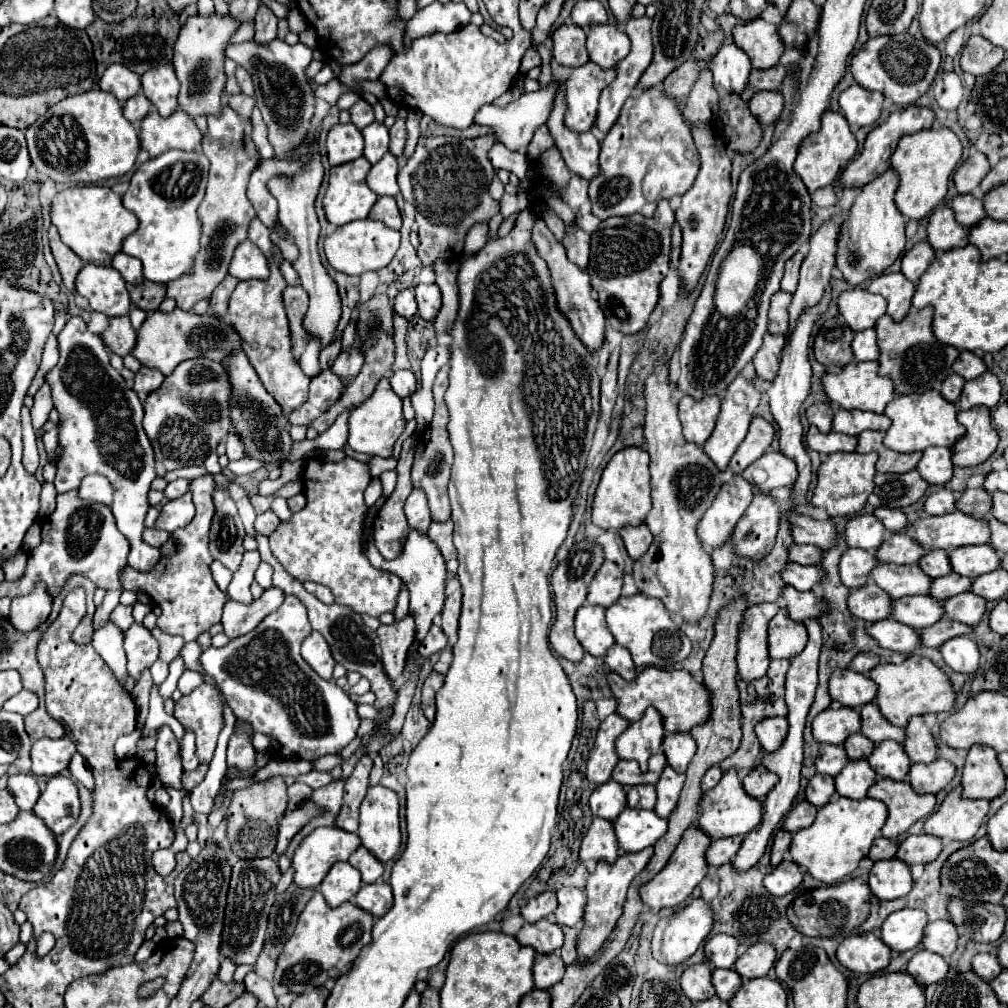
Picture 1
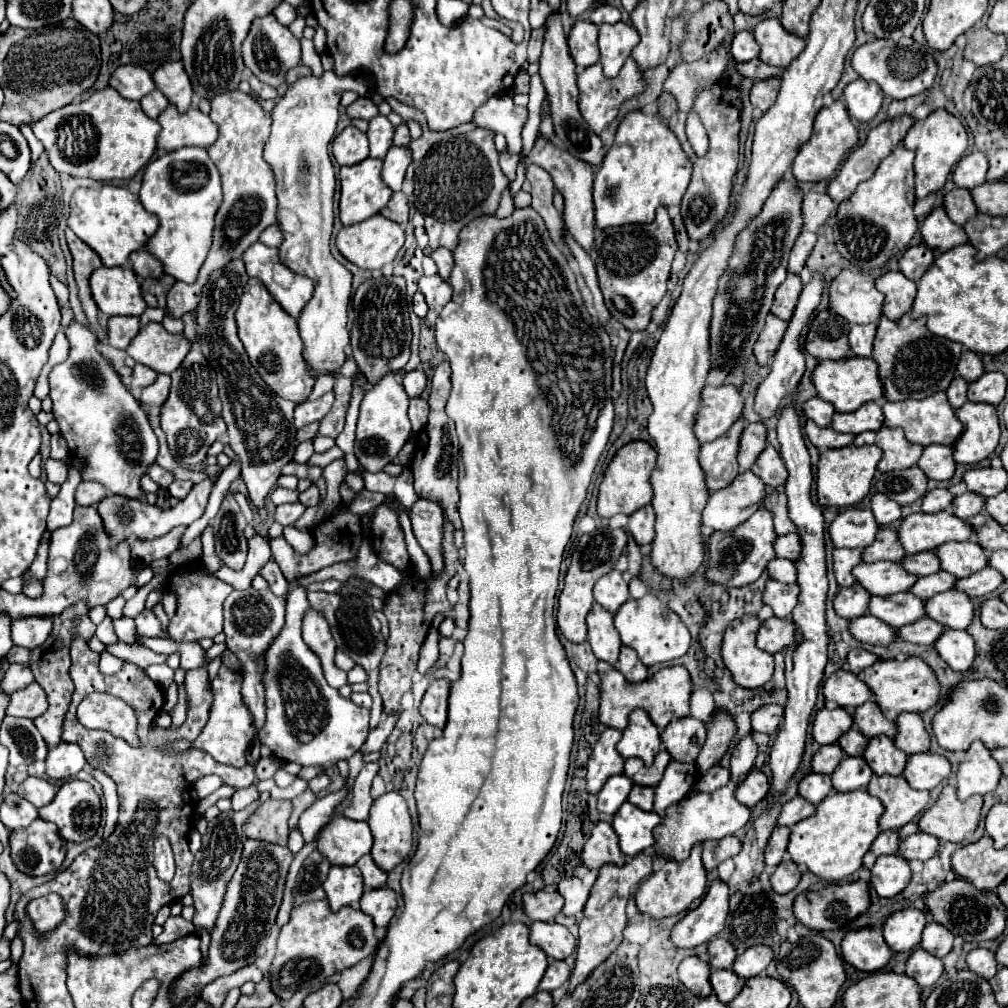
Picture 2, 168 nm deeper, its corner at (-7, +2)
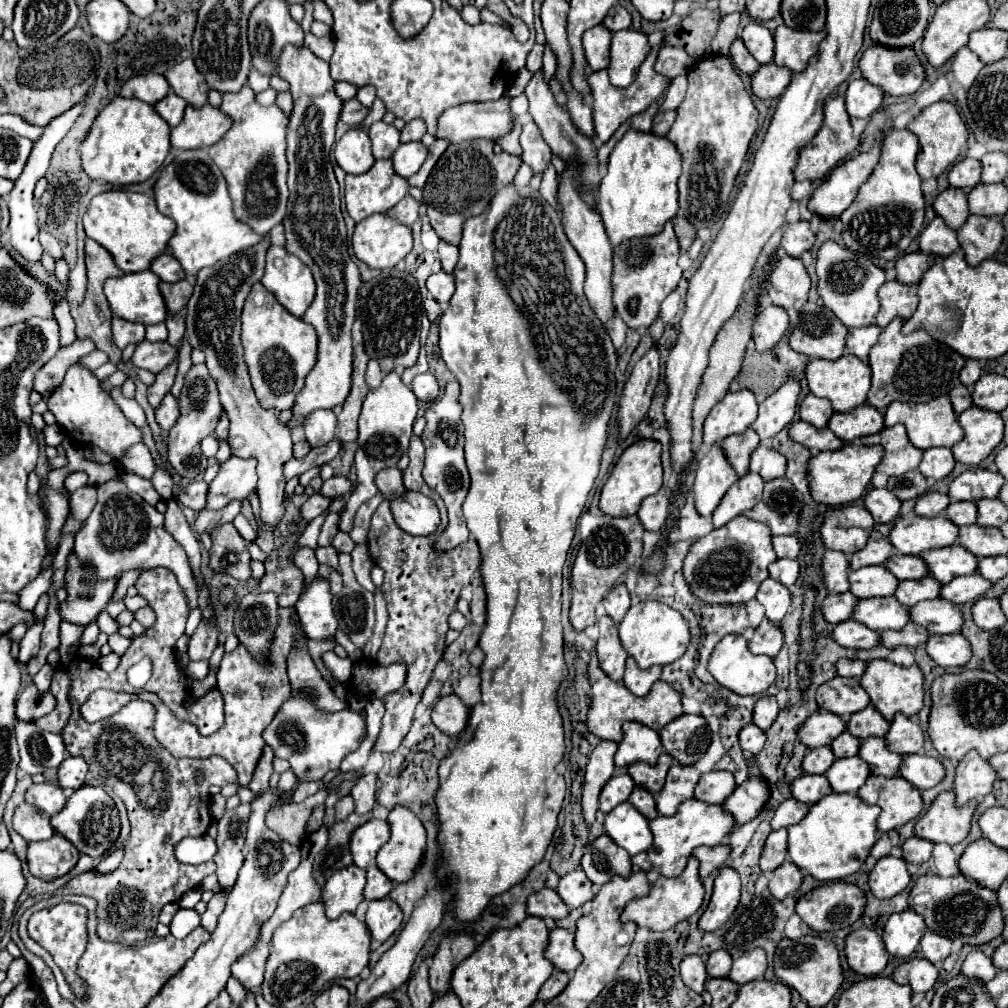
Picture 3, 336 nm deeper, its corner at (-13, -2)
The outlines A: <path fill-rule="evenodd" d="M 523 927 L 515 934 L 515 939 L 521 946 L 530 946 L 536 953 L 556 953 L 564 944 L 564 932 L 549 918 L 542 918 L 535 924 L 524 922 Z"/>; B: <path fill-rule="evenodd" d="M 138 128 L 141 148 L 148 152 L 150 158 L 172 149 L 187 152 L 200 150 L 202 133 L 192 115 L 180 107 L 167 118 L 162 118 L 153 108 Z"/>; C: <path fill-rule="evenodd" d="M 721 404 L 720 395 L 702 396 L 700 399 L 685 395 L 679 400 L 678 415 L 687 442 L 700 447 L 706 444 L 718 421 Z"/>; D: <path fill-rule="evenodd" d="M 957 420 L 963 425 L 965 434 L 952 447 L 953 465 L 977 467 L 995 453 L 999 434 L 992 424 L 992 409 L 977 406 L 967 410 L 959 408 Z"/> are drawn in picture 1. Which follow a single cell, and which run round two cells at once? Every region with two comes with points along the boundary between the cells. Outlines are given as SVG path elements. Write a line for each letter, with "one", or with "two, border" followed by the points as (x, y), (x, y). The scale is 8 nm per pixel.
A: one
B: one
C: one
D: one

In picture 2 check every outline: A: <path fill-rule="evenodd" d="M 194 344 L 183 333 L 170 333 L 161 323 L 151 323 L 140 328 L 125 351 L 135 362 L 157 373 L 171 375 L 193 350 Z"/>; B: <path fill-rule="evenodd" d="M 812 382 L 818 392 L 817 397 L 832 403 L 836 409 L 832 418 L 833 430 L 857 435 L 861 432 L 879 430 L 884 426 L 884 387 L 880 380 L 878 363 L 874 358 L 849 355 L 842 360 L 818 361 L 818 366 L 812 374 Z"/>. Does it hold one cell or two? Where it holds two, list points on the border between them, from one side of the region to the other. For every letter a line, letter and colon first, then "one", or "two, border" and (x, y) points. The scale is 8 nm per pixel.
A: one
B: two, border (881, 402), (870, 400), (853, 411), (836, 411)

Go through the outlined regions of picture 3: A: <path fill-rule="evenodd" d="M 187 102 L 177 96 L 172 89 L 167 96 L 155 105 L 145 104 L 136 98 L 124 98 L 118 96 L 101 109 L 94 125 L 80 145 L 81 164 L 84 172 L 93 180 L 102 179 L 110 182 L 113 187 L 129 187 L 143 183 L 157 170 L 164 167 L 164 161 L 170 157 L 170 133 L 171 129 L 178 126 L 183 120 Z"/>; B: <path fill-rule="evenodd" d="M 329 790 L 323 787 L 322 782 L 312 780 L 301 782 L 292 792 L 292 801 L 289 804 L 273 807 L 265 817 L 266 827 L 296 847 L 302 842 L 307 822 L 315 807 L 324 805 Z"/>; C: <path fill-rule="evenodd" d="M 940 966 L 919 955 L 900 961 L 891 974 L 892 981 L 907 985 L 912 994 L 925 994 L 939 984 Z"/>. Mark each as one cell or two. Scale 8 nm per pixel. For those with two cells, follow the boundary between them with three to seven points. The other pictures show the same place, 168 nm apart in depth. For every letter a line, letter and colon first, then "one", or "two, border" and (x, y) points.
A: two, border (153, 105), (155, 111), (169, 125), (170, 129)
B: two, border (323, 787), (301, 801), (293, 802)
C: one

